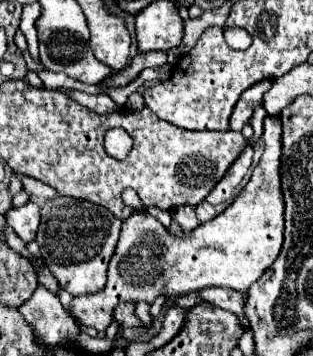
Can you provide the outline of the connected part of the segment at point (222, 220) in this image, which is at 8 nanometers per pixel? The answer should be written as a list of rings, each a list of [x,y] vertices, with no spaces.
[[[266,117],[264,119],[264,155],[260,163],[254,167],[250,181],[242,189],[242,193],[234,199],[230,207],[226,207],[216,219],[208,223],[200,223],[190,235],[176,235],[170,229],[166,229],[160,221],[156,221],[150,215],[144,213],[132,213],[122,223],[120,239],[116,245],[116,251],[110,259],[108,267],[108,283],[104,291],[96,295],[82,295],[72,299],[72,313],[76,315],[80,325],[94,327],[98,331],[106,331],[106,327],[114,321],[114,309],[120,303],[152,303],[156,297],[172,297],[172,295],[186,295],[186,293],[198,293],[204,287],[228,287],[236,289],[240,293],[246,293],[248,287],[268,269],[274,259],[280,253],[282,247],[282,231],[284,231],[284,201],[280,191],[280,119],[278,117]]]

